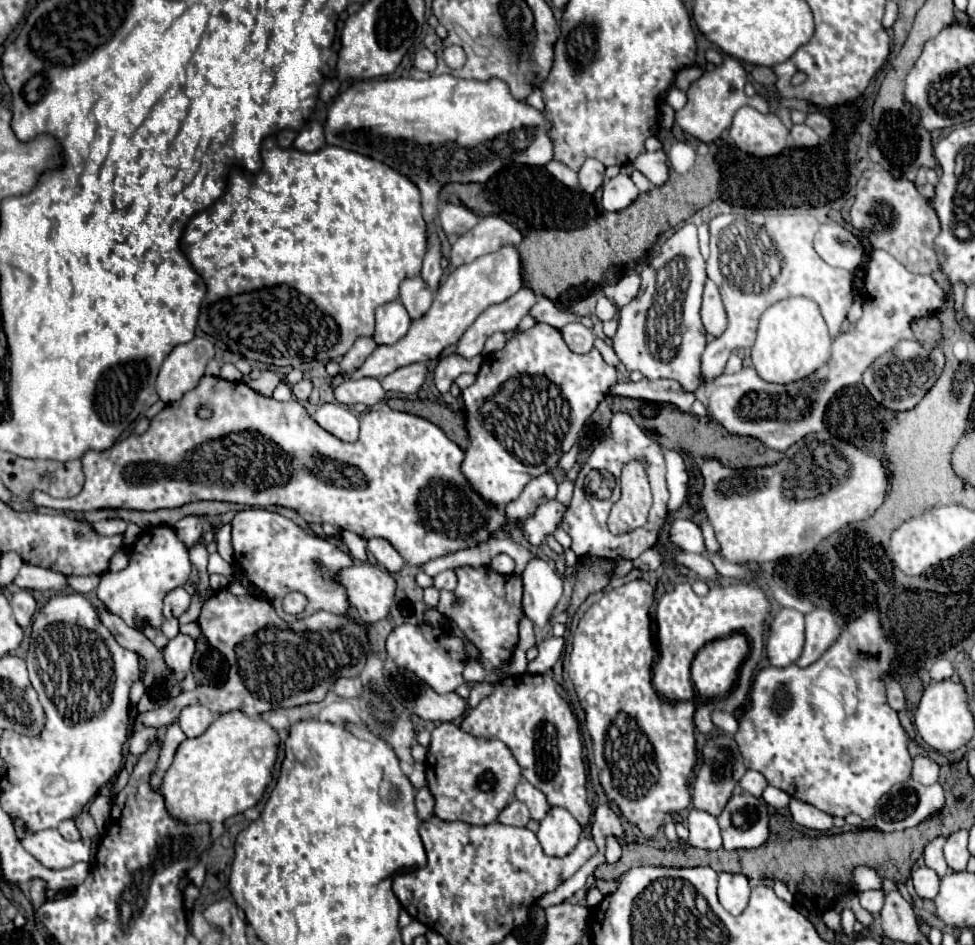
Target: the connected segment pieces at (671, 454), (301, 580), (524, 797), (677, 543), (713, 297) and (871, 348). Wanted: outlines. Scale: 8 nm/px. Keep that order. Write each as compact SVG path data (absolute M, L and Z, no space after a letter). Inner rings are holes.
M663 449L663 453L665 453L665 461L667 461L667 487L671 493L667 509L677 511L685 499L689 475L685 471L685 463L683 463L683 457L679 451Z
M245 509L237 513L231 521L231 535L233 535L233 549L235 561L243 567L247 579L257 585L275 607L277 615L287 623L297 619L305 619L315 611L331 611L335 615L347 615L349 603L345 589L333 581L333 573L339 569L351 567L353 559L341 551L331 539L323 539L317 535L309 535L303 527L293 523L291 519L267 511L267 509ZM299 591L307 597L307 607L299 615L287 615L281 607L281 601L287 593Z
M521 781L521 783L517 785L515 797L517 797L521 803L527 805L533 821L541 821L541 819L547 815L547 811L549 811L549 805L547 805L545 795L543 795L539 789L535 789L531 783L527 783L527 781Z
M675 519L669 529L669 541L673 547L677 547L681 551L689 551L689 553L697 553L697 555L701 555L705 551L701 529L691 519Z
M707 279L707 283L705 283L701 319L703 319L705 331L711 337L719 337L727 329L727 315L725 315L725 309L723 309L723 301L721 301L717 285L711 279Z
M873 251L867 275L865 275L867 297L863 303L863 317L857 325L833 339L833 357L819 371L807 379L775 385L763 381L753 367L745 367L733 375L719 375L713 381L703 381L701 387L693 393L685 393L677 381L671 379L641 379L639 383L623 383L611 387L611 395L623 395L631 399L645 399L653 403L671 403L681 411L689 411L693 401L699 399L707 407L707 415L725 427L731 435L753 437L765 447L775 451L787 451L793 443L803 439L809 433L823 431L823 415L829 399L843 387L857 385L863 371L901 339L911 339L911 321L935 315L943 305L943 291L933 281L931 275L913 275L887 251Z

